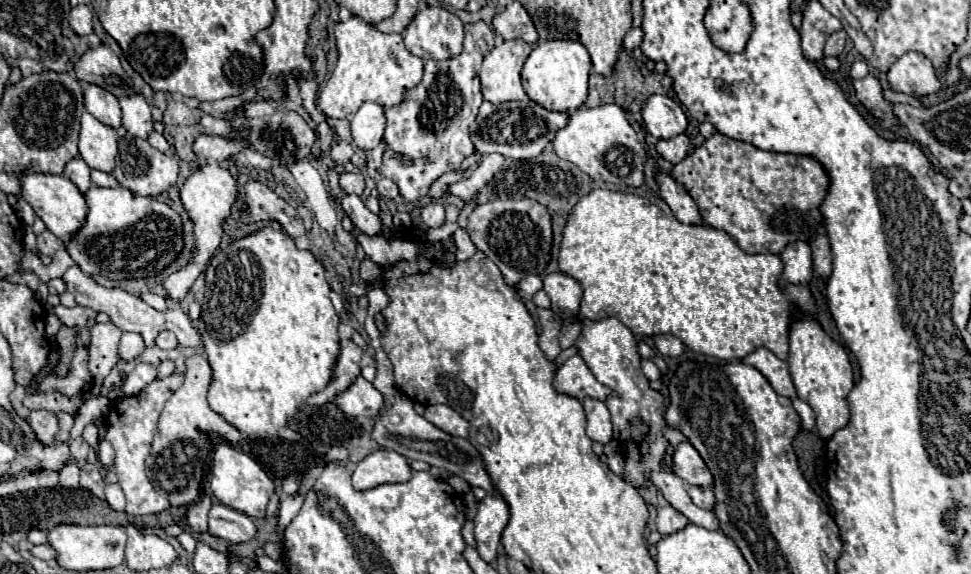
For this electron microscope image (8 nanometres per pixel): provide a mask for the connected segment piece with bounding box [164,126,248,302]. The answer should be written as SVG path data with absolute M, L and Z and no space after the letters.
M242 126L238 130L232 132L232 138L222 138L222 136L200 136L196 142L194 142L194 152L198 154L198 162L200 162L200 170L196 174L192 174L182 190L180 190L180 200L184 204L184 208L188 210L190 218L194 220L194 234L196 234L196 254L194 254L194 260L170 274L166 280L164 280L164 288L170 292L170 298L172 300L182 300L188 292L188 288L192 286L192 282L196 280L196 276L206 268L206 262L210 260L212 252L218 248L220 240L222 240L222 220L230 216L230 208L232 208L232 202L236 200L236 178L230 174L228 168L222 168L222 166L228 166L228 156L232 154L238 154L242 148L248 146L248 130Z

